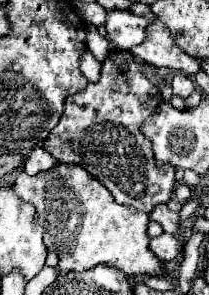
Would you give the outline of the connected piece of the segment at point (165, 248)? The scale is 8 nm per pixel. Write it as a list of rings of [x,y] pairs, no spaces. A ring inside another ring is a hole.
[[[163,233],[155,239],[151,239],[151,249],[161,261],[173,261],[183,251],[183,243],[179,237]]]

